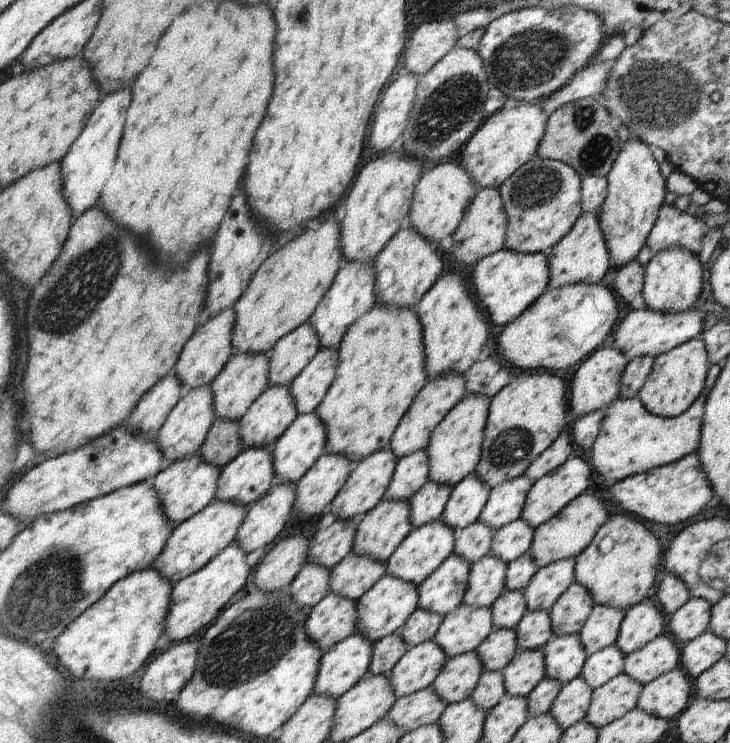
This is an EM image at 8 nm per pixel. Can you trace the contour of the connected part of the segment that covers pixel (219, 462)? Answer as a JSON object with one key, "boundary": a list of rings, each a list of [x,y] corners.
{"boundary":[[[216,418],[198,452],[204,462],[224,468],[244,451],[242,438],[238,434],[239,420]]]}

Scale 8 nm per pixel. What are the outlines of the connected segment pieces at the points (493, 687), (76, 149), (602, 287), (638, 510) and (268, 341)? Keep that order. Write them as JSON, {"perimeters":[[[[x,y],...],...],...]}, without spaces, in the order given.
{"perimeters":[[[[484,670],[476,689],[470,694],[470,699],[478,708],[489,712],[506,696],[506,686],[502,671]]],[[[128,88],[116,90],[112,94],[103,94],[100,103],[87,122],[87,127],[74,140],[70,151],[60,163],[64,195],[70,210],[74,212],[74,220],[99,202],[102,188],[114,170],[130,100],[132,100],[132,96],[130,96]]],[[[584,283],[548,289],[521,316],[507,325],[498,336],[498,354],[512,364],[515,373],[536,370],[566,370],[592,355],[604,344],[618,320],[618,300],[604,283]]],[[[695,451],[673,464],[656,467],[620,482],[613,482],[610,496],[618,510],[624,509],[622,512],[634,514],[642,520],[656,524],[678,524],[704,510],[706,504],[712,500],[714,490],[710,486],[710,480],[701,470],[698,452]]],[[[336,216],[320,218],[317,230],[306,230],[276,250],[258,267],[244,294],[234,303],[236,322],[232,330],[235,352],[266,353],[282,336],[309,322],[318,302],[344,264],[340,226]]]]}

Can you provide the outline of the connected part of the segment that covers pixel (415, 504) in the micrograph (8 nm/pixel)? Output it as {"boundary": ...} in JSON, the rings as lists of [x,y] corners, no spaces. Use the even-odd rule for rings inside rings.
{"boundary":[[[428,480],[409,501],[412,529],[441,518],[452,494],[452,486]]]}

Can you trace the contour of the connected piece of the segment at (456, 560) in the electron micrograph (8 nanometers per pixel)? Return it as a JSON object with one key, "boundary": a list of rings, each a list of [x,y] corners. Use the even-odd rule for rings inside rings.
{"boundary":[[[450,554],[418,587],[418,607],[446,617],[463,604],[471,565],[466,558]]]}

